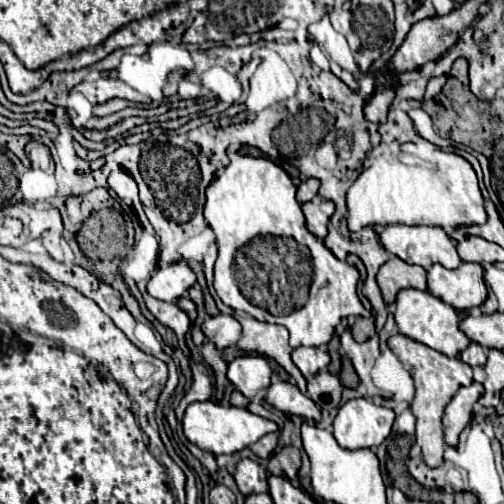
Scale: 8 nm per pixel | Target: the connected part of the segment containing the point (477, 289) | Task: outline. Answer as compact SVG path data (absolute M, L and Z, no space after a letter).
M440 263L432 265L428 291L458 311L480 307L488 297L480 263L462 263L458 269L446 269Z

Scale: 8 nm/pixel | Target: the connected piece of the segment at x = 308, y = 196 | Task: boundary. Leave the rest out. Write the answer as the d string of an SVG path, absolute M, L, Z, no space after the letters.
M306 179L306 181L302 181L300 187L298 187L298 193L296 193L298 203L312 201L318 195L318 187L320 187L320 181L318 179Z

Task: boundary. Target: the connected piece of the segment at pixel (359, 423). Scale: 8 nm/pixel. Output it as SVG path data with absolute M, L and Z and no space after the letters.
M350 399L338 409L334 419L334 439L344 449L378 447L392 429L394 411L378 407L368 399Z

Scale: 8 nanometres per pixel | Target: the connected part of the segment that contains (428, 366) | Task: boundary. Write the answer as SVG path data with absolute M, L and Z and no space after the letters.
M396 333L388 339L388 345L392 353L404 363L406 369L412 371L412 379L416 383L416 395L412 399L412 413L416 415L416 443L422 447L422 457L428 463L428 467L442 465L444 455L444 429L442 429L442 415L446 403L456 395L456 391L462 386L469 386L473 382L473 372L470 365L466 365L460 359L450 359L434 349L430 349L424 343L418 343L410 337L404 337L402 333Z

